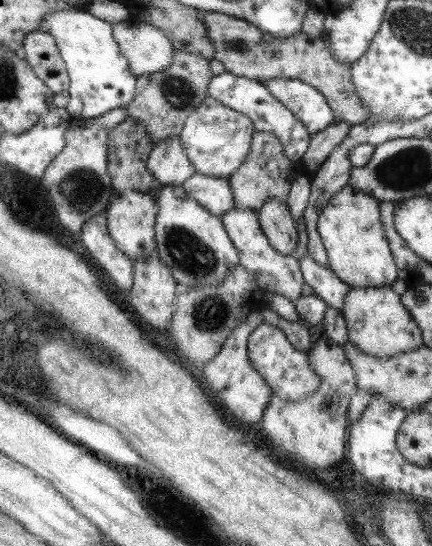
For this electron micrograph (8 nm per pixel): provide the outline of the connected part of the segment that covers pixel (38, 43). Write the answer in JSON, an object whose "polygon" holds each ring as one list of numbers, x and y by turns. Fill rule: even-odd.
{"polygon":[[41,30,28,33,20,54,54,95,68,92,70,77,55,38]]}

